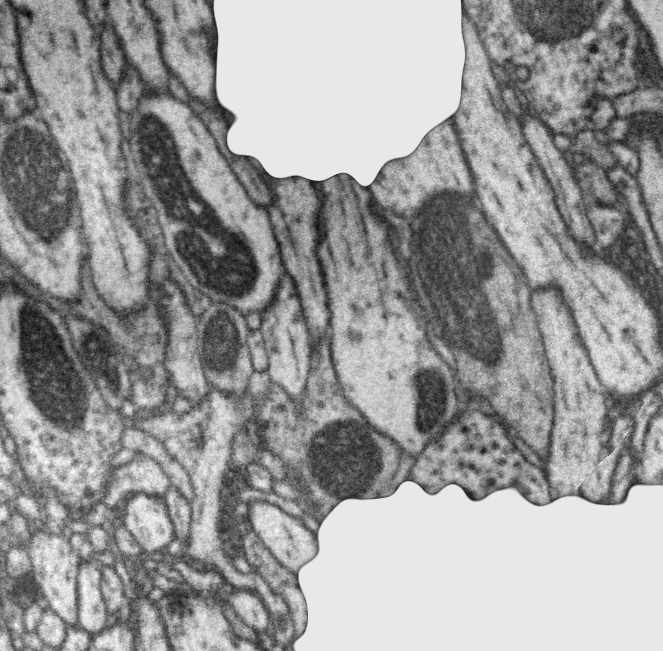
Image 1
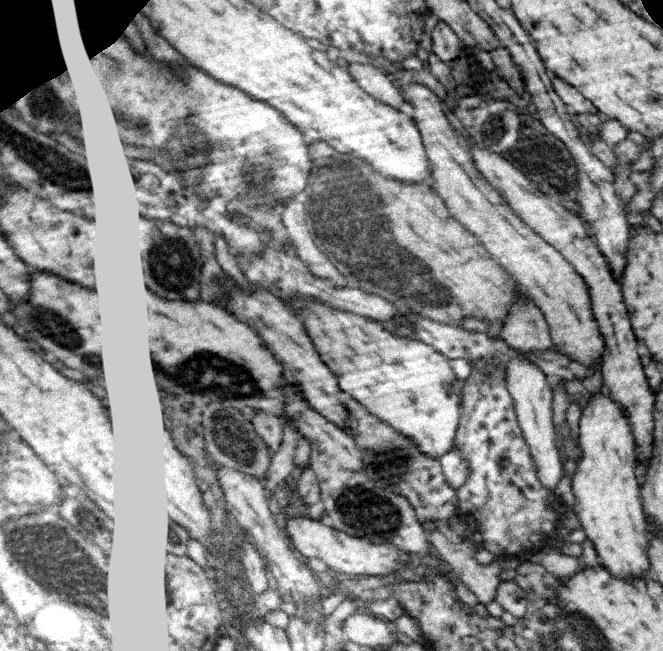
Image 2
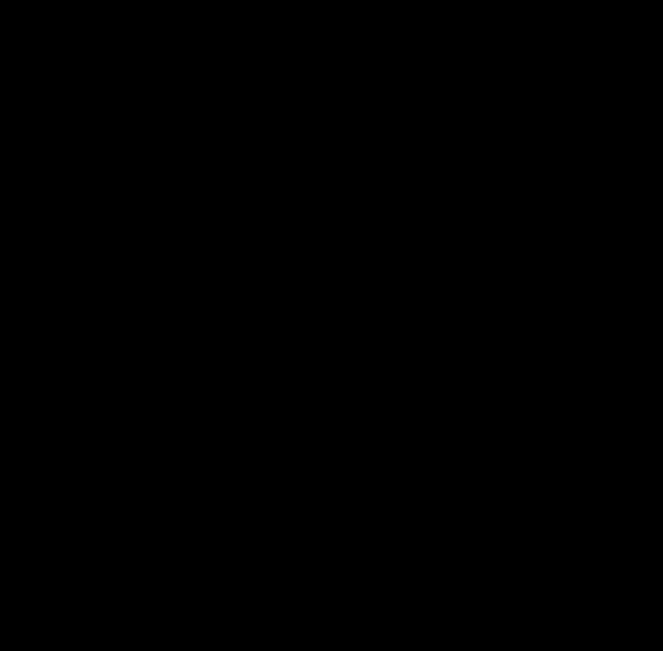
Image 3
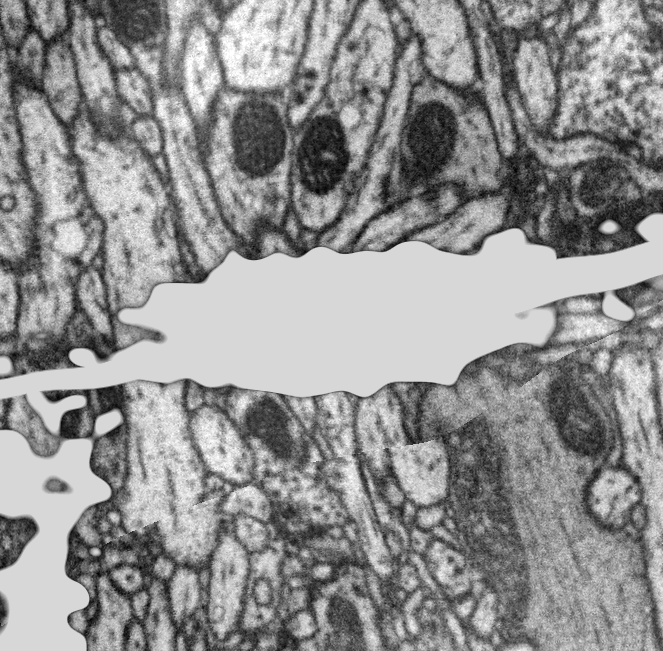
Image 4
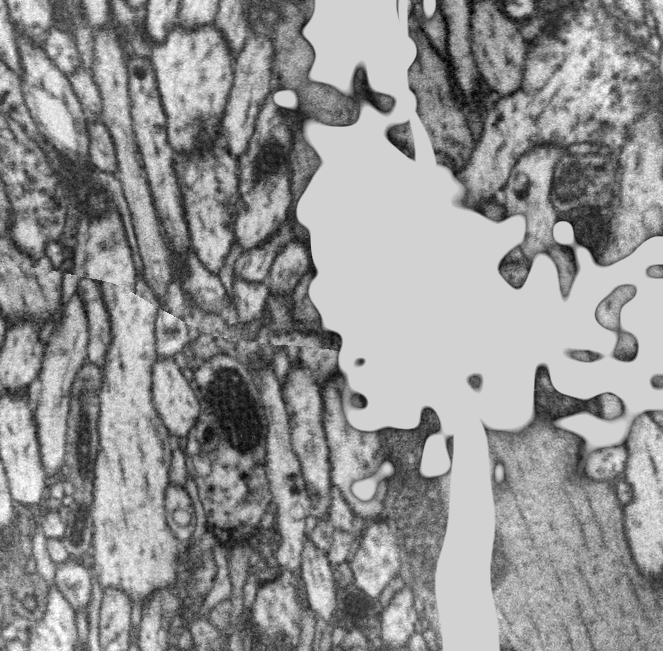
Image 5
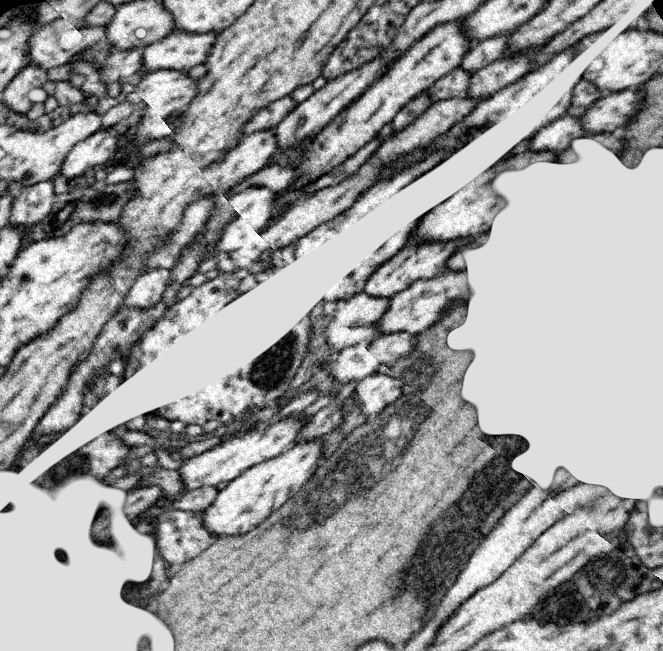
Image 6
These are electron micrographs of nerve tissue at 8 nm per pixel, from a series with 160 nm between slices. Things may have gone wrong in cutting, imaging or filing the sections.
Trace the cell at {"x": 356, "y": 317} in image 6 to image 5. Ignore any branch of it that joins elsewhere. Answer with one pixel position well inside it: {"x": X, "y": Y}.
{"x": 252, "y": 267}

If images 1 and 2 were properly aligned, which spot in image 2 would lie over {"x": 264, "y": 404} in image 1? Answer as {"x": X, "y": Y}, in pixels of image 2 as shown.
{"x": 298, "y": 459}

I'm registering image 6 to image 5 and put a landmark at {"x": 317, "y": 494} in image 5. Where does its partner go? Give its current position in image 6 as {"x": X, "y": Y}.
{"x": 234, "y": 461}

